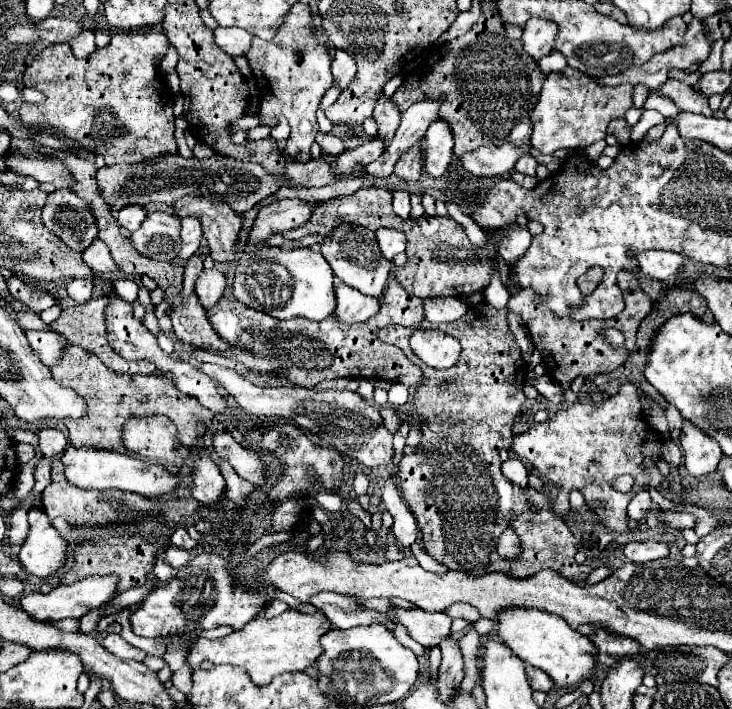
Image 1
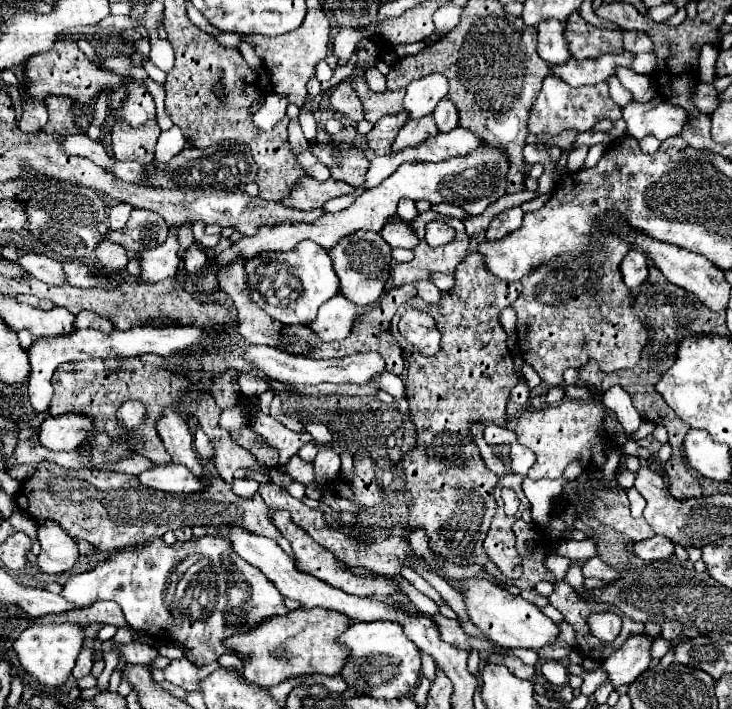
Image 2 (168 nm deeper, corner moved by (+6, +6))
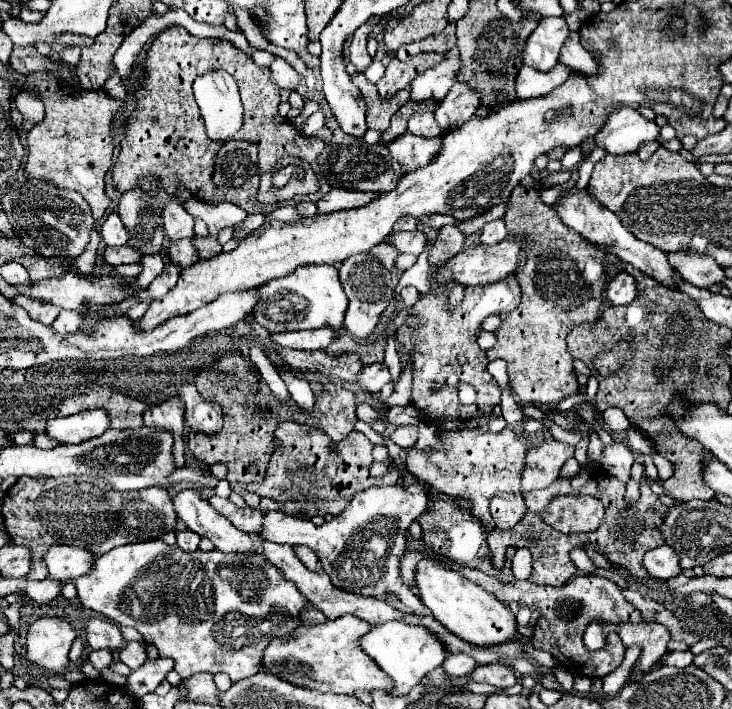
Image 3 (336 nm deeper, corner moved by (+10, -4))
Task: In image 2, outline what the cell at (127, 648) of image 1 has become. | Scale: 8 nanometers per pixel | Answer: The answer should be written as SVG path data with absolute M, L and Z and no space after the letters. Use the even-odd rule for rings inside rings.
M129 642L125 646L119 648L119 654L127 658L127 662L131 664L141 664L145 668L151 668L153 660L159 658L159 652L157 648L153 646L147 646L147 644L141 644L141 642Z

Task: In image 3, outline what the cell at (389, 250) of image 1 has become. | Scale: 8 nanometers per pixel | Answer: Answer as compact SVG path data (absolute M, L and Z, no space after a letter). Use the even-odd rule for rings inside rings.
M415 230L415 232L393 232L385 242L389 246L393 246L397 252L409 252L409 254L419 256L427 244L427 238L419 230Z

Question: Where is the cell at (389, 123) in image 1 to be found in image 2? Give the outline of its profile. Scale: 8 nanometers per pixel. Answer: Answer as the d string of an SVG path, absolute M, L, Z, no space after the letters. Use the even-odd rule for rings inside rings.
M369 66L369 70L365 70L365 78L369 82L369 86L373 86L375 90L385 90L385 76L375 68L375 66Z

